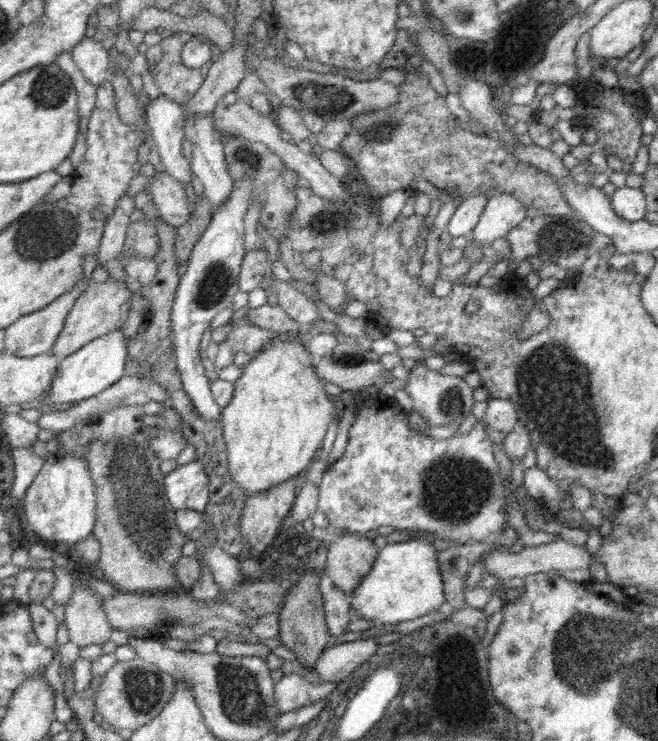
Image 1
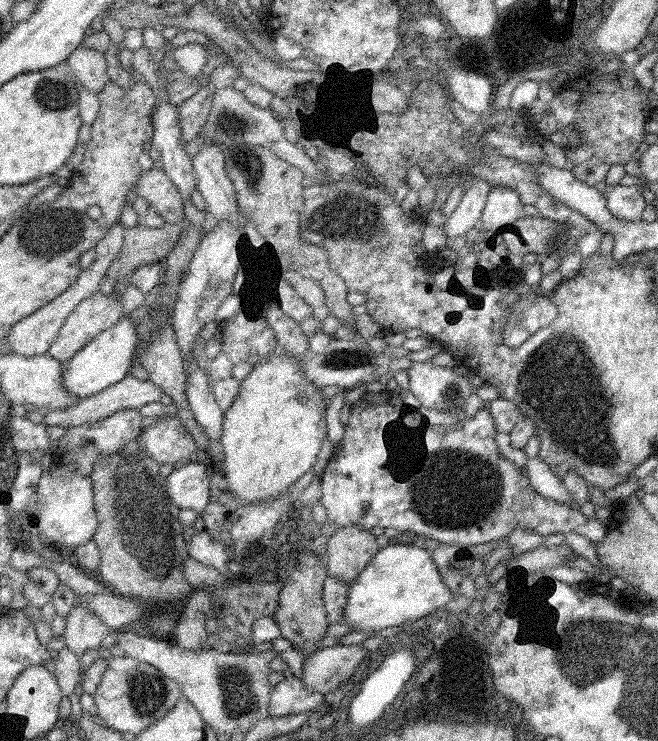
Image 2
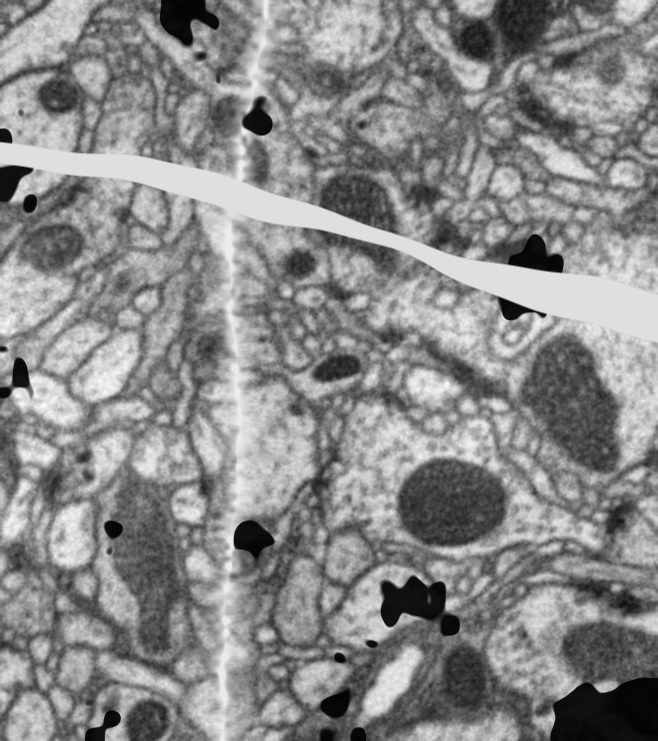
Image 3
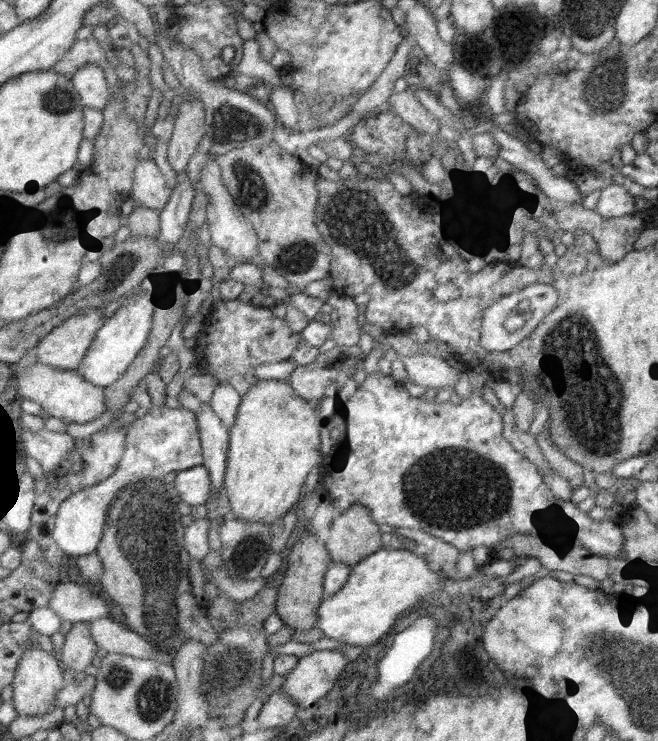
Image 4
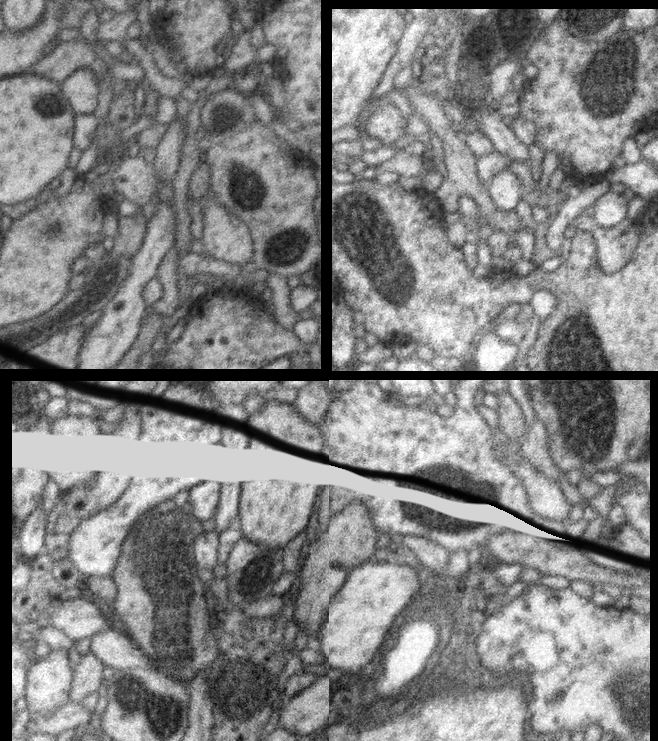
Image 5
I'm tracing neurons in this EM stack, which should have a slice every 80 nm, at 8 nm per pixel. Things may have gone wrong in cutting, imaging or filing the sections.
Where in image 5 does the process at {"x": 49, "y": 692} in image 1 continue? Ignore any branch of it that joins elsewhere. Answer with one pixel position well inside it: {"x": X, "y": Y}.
{"x": 51, "y": 684}

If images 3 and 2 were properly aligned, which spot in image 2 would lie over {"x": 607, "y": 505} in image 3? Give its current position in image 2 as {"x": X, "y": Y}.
{"x": 609, "y": 499}

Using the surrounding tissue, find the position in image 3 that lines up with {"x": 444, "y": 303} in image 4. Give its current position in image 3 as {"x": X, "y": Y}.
{"x": 442, "y": 308}

